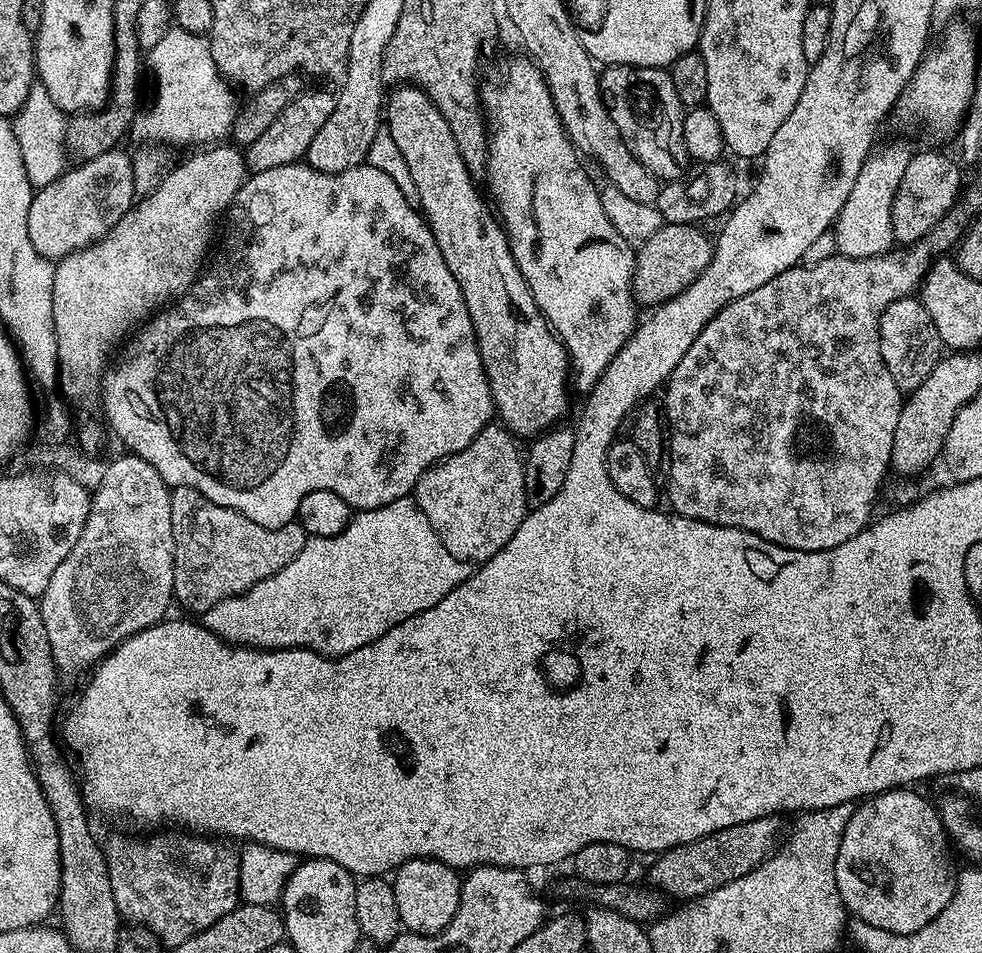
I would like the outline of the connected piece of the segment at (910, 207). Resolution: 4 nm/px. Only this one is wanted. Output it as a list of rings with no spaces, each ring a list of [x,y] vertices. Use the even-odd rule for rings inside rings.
[[[917,151],[906,166],[906,170],[896,181],[896,193],[892,203],[892,238],[893,241],[910,246],[917,240],[923,240],[933,228],[941,223],[940,220],[952,208],[956,195],[960,192],[960,168],[948,156],[940,152],[919,152]]]

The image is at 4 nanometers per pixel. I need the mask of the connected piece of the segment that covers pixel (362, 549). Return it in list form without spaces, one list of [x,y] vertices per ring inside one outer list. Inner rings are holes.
[[[405,498],[390,502],[381,508],[366,508],[357,511],[353,515],[352,521],[346,526],[346,530],[342,530],[342,534],[309,538],[306,546],[302,546],[302,550],[297,556],[285,568],[278,570],[278,574],[258,582],[253,588],[246,589],[243,596],[228,596],[222,602],[210,606],[202,614],[202,623],[206,630],[213,632],[225,644],[265,650],[270,648],[308,648],[311,652],[335,658],[350,654],[367,644],[373,644],[375,640],[382,638],[382,634],[386,634],[386,630],[390,630],[398,622],[406,622],[406,618],[414,618],[414,614],[422,614],[422,610],[430,610],[430,606],[438,606],[438,602],[442,602],[442,598],[446,598],[446,594],[450,594],[450,590],[454,590],[459,584],[466,582],[466,578],[470,578],[473,571],[473,565],[469,561],[454,558],[454,554],[450,554],[450,550],[446,550],[446,546],[438,538],[434,526],[430,526],[430,518],[426,518],[426,514],[422,514],[415,499]]]

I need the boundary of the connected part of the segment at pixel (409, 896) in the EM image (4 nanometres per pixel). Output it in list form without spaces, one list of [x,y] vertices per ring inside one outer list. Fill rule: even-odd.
[[[431,858],[407,860],[396,869],[390,883],[394,890],[394,902],[398,902],[401,925],[407,931],[433,936],[450,926],[460,905],[462,876],[457,869]]]

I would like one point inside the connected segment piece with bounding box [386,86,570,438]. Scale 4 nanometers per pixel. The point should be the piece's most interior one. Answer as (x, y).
(528, 368)

